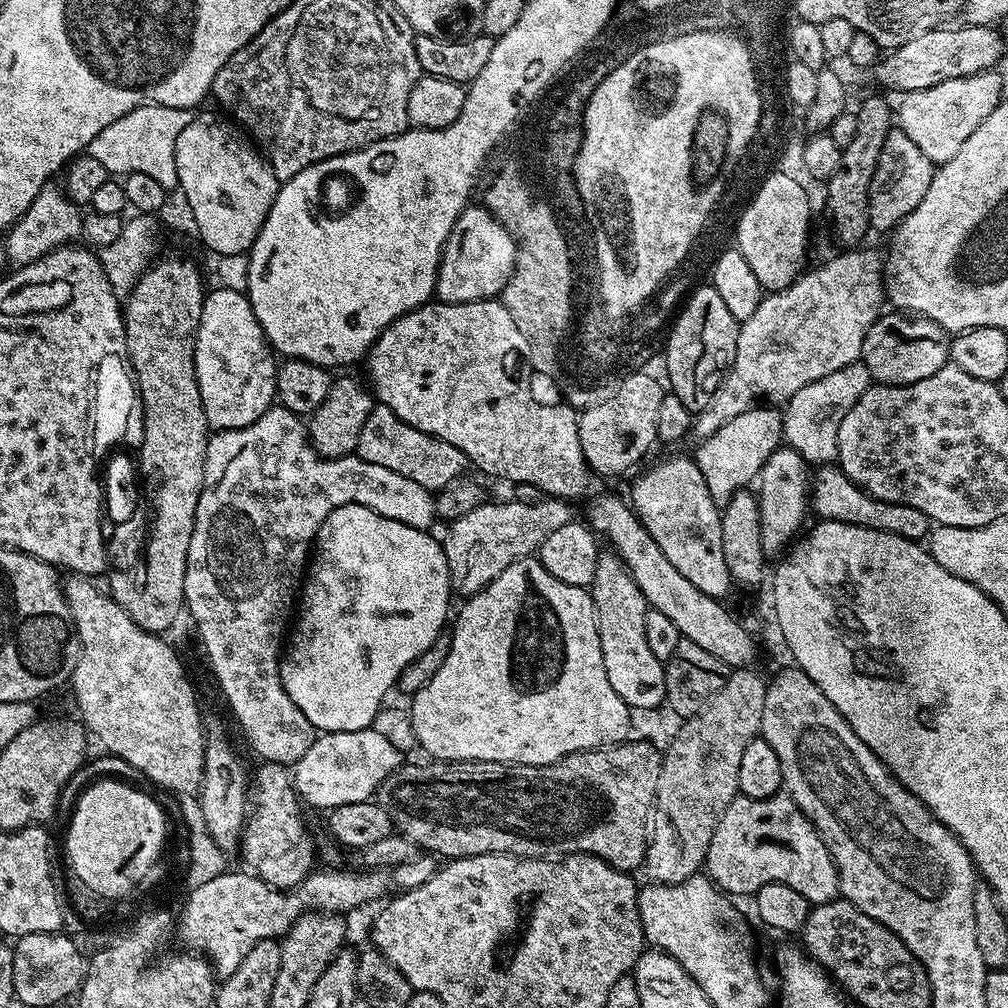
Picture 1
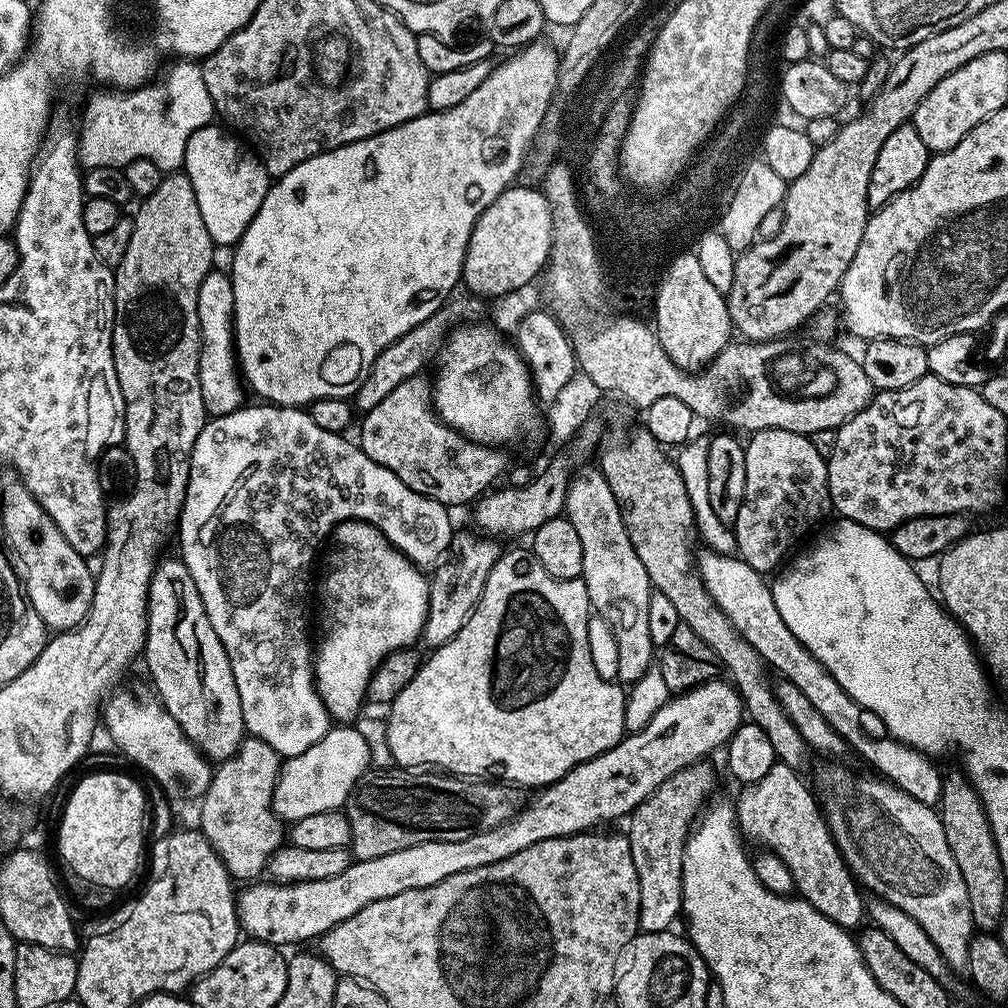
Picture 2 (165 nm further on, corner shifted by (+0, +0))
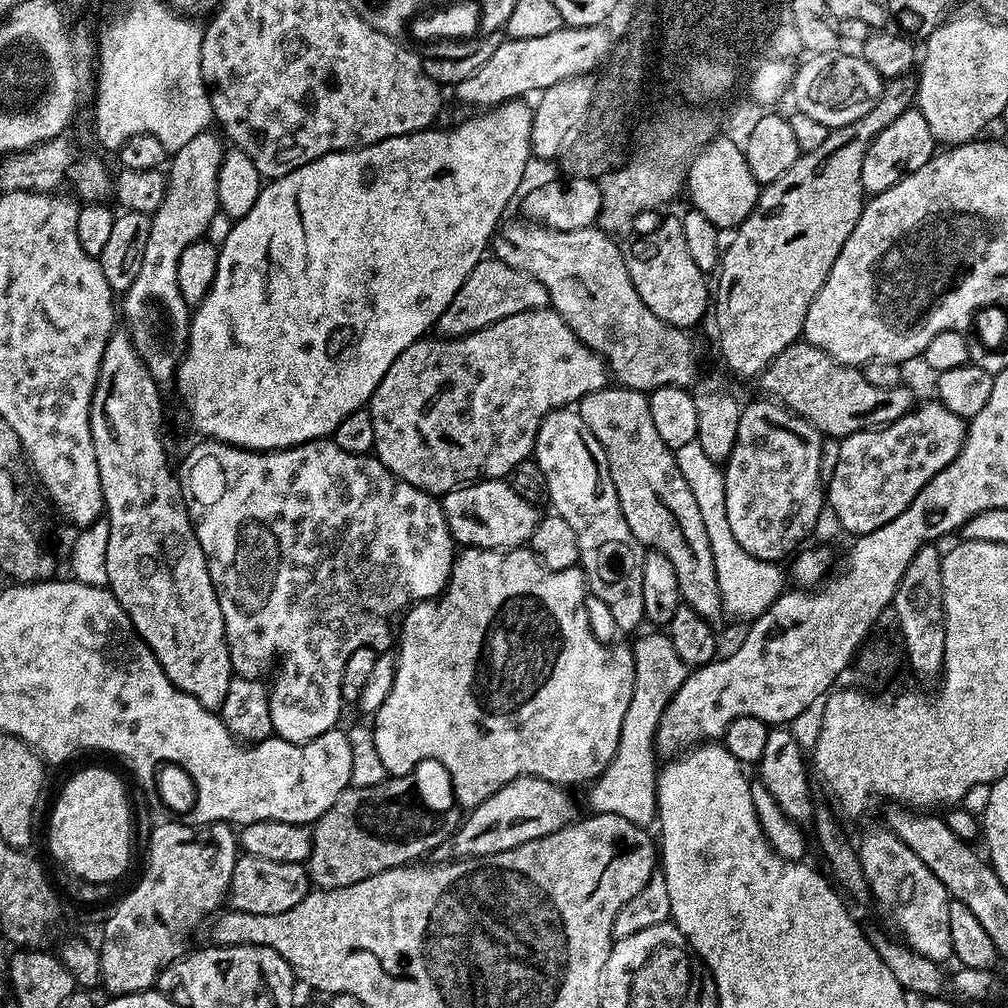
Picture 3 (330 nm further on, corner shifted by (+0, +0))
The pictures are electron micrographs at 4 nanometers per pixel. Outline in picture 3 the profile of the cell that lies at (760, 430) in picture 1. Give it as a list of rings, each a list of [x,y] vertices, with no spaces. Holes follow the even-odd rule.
[[[695,439],[675,449],[675,453],[678,466],[694,494],[694,502],[698,502],[698,510],[702,510],[702,523],[706,526],[706,538],[710,538],[710,550],[714,554],[714,570],[718,574],[718,590],[724,603],[724,612],[747,618],[760,616],[785,591],[785,569],[783,572],[781,565],[771,560],[754,558],[746,554],[742,546],[738,546],[730,530],[730,518],[726,518],[726,494],[721,465],[706,458],[702,446]]]

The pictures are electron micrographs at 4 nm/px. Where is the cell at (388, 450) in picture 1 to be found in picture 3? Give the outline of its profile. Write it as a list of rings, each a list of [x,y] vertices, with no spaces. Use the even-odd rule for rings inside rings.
[[[550,306],[538,310],[526,310],[522,314],[510,314],[510,318],[502,318],[482,330],[465,336],[428,339],[415,340],[413,344],[406,346],[406,350],[402,350],[402,354],[398,354],[398,358],[394,358],[394,362],[390,362],[390,370],[386,370],[382,382],[378,382],[372,399],[366,405],[370,418],[374,422],[376,459],[383,462],[399,480],[410,482],[410,486],[420,488],[423,492],[443,494],[469,482],[482,479],[499,480],[507,477],[514,466],[533,455],[538,426],[542,426],[542,418],[546,418],[546,414],[556,411],[557,408],[575,405],[586,394],[594,394],[598,390],[609,387],[610,384],[610,373],[604,359],[597,352],[591,352],[580,341],[578,334],[574,334],[574,330],[570,330],[570,326],[566,326],[564,319]]]

